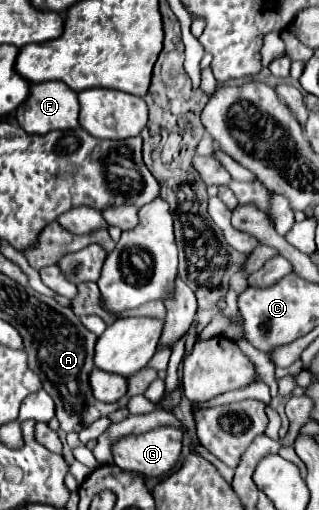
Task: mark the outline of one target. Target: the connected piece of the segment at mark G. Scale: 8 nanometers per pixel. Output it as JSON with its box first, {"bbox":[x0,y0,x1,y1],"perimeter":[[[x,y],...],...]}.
{"bbox":[111,425,183,479],"perimeter":[[[173,425],[157,427],[157,429],[151,429],[151,431],[141,433],[141,435],[125,435],[119,441],[115,441],[111,447],[113,463],[119,469],[125,469],[131,473],[141,473],[145,479],[161,477],[161,475],[167,475],[171,469],[175,469],[175,465],[179,463],[183,447],[182,440],[183,431],[173,427]]]}

